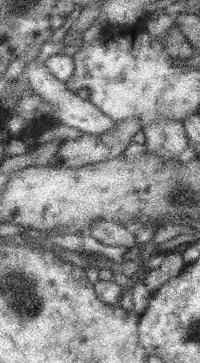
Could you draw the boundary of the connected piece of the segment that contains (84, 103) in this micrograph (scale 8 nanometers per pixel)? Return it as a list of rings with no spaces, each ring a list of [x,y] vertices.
[[[36,60],[31,62],[25,61],[21,73],[27,79],[28,86],[30,86],[31,90],[37,94],[37,96],[41,96],[41,98],[51,106],[53,115],[58,119],[60,124],[71,126],[71,128],[76,128],[83,133],[89,133],[91,135],[101,135],[115,127],[115,121],[105,116],[93,103],[90,103],[88,99],[81,99],[76,93],[67,89],[65,83],[55,78],[44,63],[37,63]]]

